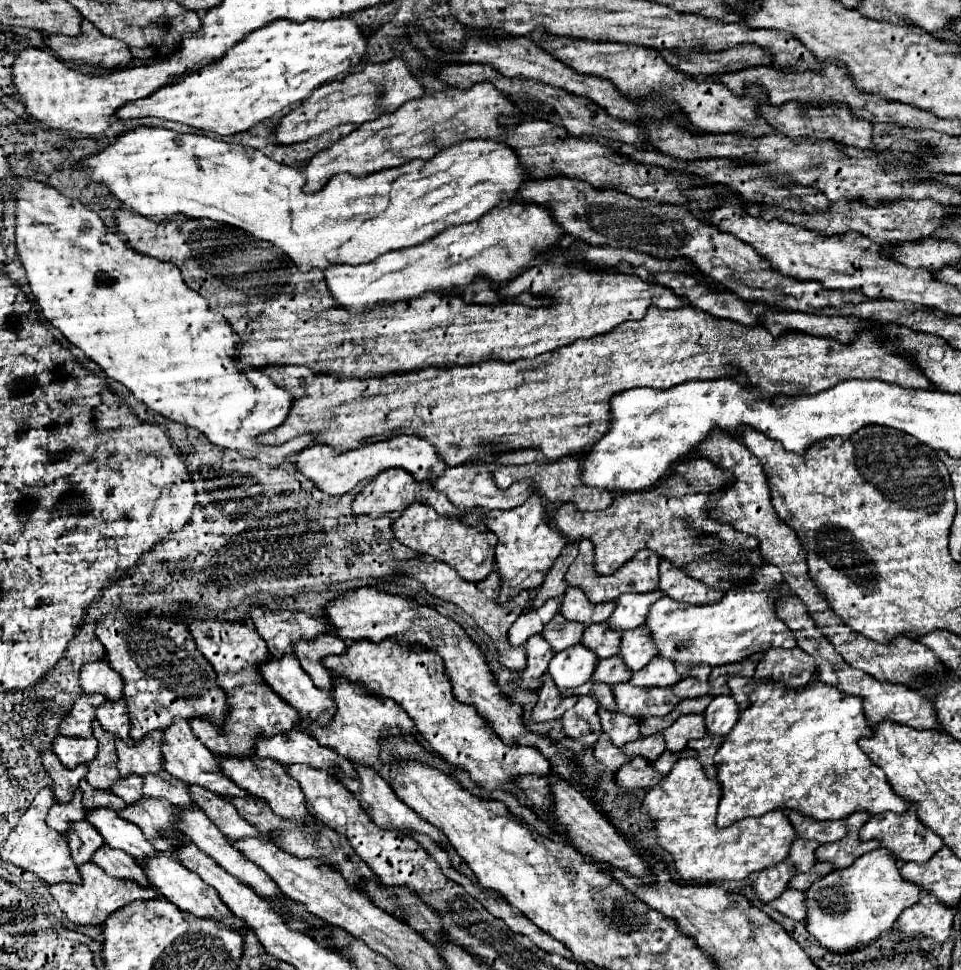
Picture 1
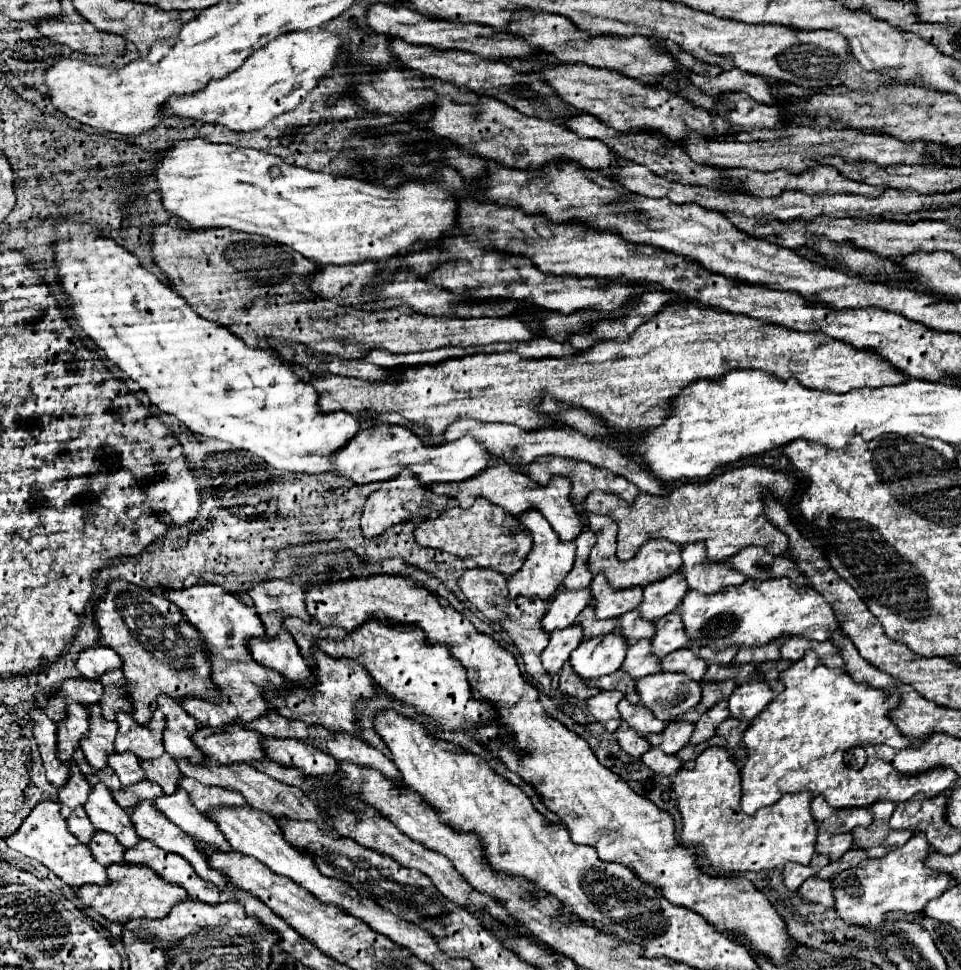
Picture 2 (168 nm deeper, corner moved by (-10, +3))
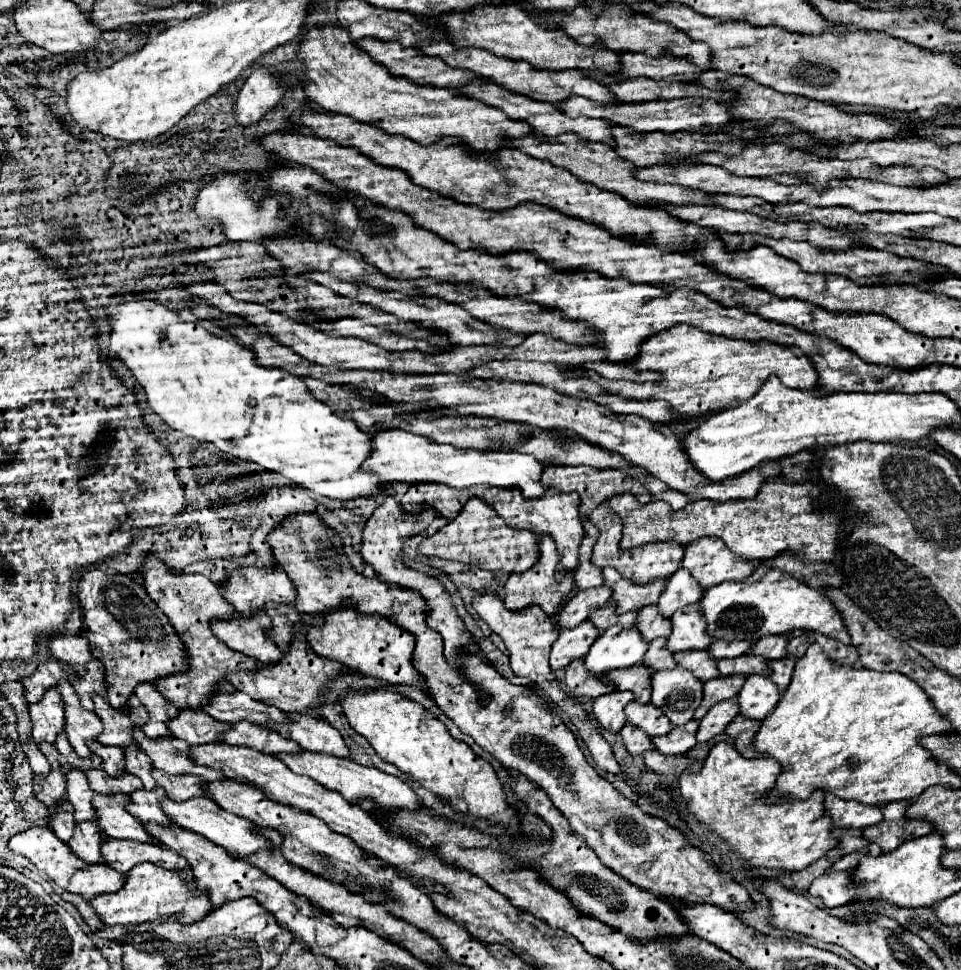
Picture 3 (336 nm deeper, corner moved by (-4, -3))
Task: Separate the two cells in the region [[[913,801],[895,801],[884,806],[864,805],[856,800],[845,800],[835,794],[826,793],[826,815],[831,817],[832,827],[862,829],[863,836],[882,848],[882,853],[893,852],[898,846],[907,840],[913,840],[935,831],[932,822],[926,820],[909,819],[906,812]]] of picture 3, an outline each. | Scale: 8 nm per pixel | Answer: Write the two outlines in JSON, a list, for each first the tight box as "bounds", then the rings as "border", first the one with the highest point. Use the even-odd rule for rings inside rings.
[{"bounds":[825,793,884,829],"border":[[[830,793],[825,795],[825,808],[835,828],[865,829],[882,822],[884,817],[880,806],[860,804],[856,800],[845,800]]]},{"bounds":[862,801,935,853],"border":[[[895,801],[888,805],[880,806],[881,813],[884,816],[882,822],[862,829],[863,836],[870,840],[870,843],[875,843],[875,845],[881,847],[882,853],[886,853],[893,852],[901,843],[907,842],[907,840],[913,840],[935,831],[935,826],[932,822],[907,818],[906,812],[910,804],[913,804],[913,801]]]}]

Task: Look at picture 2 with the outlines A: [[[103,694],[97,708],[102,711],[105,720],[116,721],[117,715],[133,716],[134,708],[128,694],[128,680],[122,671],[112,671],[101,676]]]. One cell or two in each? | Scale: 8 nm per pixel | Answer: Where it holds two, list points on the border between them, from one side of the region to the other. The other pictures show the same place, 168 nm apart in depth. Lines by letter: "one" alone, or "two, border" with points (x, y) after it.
A: one

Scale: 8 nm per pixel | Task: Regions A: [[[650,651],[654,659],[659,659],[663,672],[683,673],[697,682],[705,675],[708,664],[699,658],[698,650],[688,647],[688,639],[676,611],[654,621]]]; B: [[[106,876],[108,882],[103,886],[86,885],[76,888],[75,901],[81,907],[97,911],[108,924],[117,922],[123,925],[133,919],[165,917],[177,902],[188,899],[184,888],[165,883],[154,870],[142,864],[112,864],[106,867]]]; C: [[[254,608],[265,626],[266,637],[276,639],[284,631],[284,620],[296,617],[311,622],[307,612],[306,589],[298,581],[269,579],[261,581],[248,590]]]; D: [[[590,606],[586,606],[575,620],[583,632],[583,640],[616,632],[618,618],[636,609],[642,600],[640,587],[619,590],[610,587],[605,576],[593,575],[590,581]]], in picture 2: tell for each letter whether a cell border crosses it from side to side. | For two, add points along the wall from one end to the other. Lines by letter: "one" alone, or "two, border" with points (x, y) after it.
A: two, border (687, 647), (674, 649), (667, 653), (660, 661)
B: one
C: one
D: two, border (591, 606), (593, 613), (598, 618), (617, 619)

